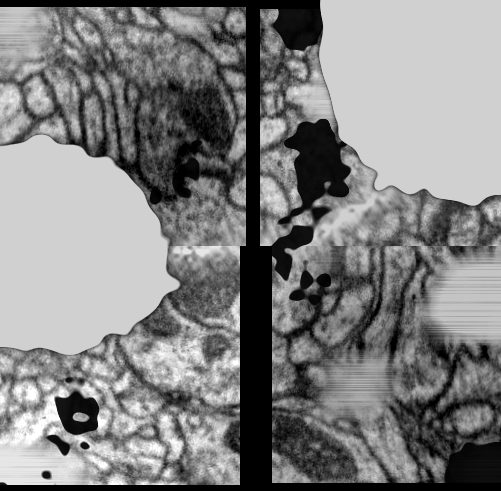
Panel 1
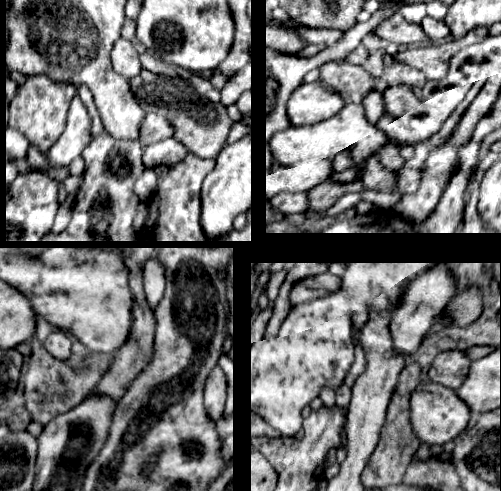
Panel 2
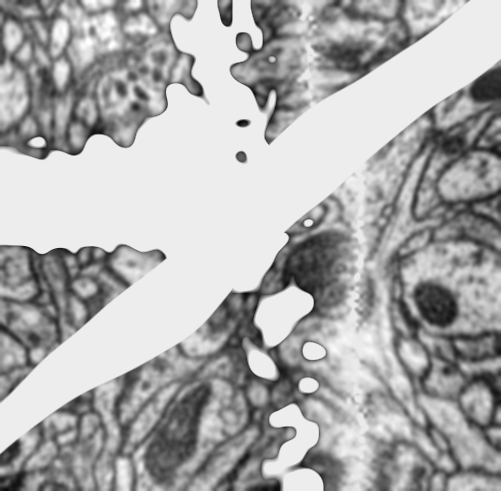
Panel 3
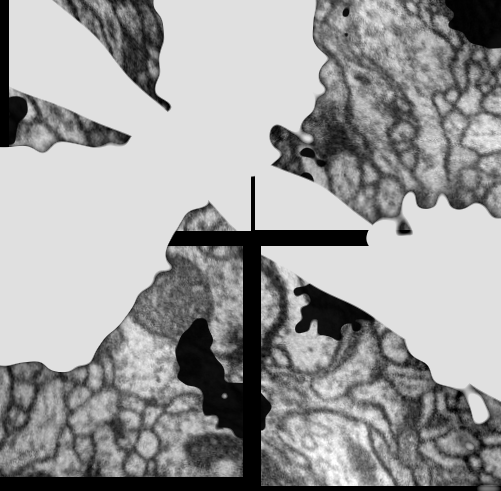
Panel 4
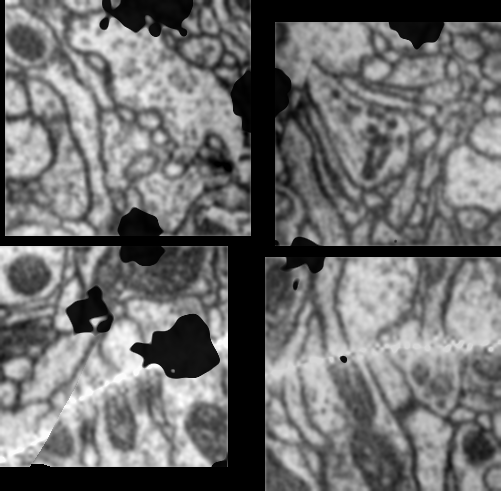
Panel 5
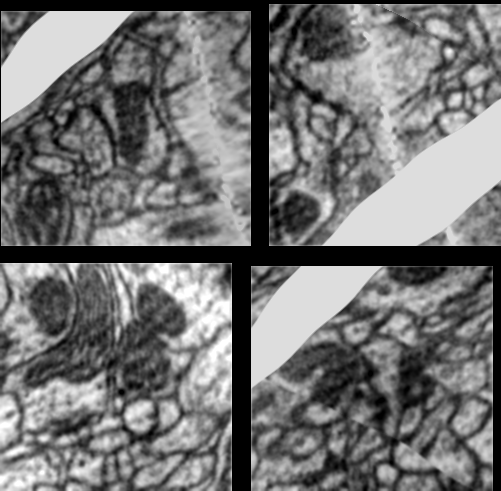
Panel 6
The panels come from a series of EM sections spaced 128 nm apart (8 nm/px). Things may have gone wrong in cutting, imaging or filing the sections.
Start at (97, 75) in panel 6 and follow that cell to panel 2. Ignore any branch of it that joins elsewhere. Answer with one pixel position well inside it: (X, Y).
(58, 345)

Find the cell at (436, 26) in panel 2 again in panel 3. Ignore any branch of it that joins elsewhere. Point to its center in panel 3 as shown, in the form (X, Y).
(134, 25)

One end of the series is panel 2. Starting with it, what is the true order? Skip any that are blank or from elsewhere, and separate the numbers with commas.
2, 5, 3, 4, 1, 6

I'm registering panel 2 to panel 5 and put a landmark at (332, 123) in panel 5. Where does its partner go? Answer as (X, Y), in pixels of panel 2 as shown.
(450, 98)

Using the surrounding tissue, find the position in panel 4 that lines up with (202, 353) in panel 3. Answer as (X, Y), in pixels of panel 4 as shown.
(320, 368)

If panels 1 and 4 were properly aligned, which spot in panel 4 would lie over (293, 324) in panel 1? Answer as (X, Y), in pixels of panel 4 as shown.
(227, 351)

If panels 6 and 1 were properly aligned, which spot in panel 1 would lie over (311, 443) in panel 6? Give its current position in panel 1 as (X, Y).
(171, 200)

